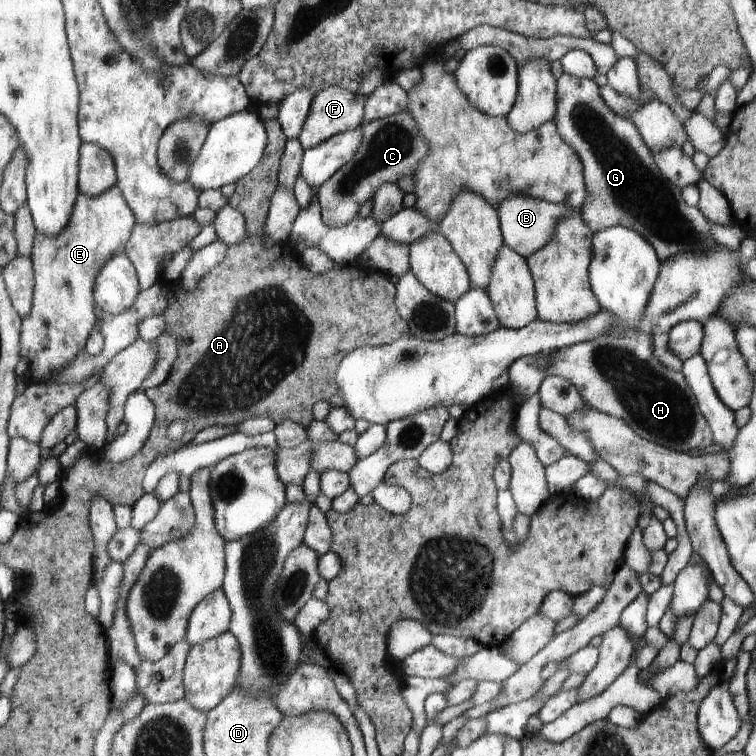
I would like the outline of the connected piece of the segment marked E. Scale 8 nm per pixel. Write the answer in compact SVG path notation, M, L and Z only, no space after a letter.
M114 184L112 188L106 188L100 196L88 198L79 192L76 204L72 208L71 222L68 222L66 230L56 236L44 236L36 233L31 252L33 262L34 292L32 310L22 320L20 334L20 360L15 368L16 382L24 388L27 386L54 385L52 374L60 374L76 358L76 354L84 351L86 340L96 324L94 317L94 280L100 272L100 268L116 254L125 254L124 248L130 238L132 229L136 224L136 218L124 196Z

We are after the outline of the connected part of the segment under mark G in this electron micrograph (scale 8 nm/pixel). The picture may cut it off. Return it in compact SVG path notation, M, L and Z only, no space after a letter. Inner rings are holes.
M566 73L557 79L553 121L558 134L576 150L581 160L588 198L579 213L593 233L611 226L630 228L654 248L660 264L676 254L690 251L706 254L707 250L720 246L701 210L686 204L682 189L660 174L638 128L606 106L599 85L593 79Z

